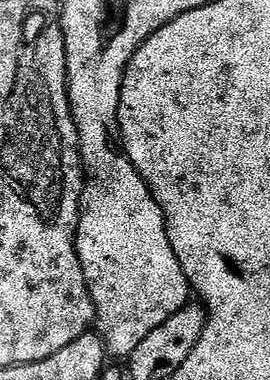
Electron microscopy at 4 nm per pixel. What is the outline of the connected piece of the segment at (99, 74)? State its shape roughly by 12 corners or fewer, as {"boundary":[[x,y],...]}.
{"boundary":[[64,42],[85,177],[76,251],[127,360],[189,305],[162,208],[121,152],[118,54]]}

